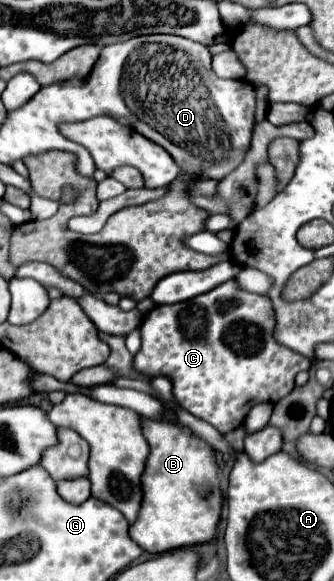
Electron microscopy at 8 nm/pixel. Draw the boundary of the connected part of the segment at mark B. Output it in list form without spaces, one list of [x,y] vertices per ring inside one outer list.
[[[170,411],[168,421],[144,419],[144,437],[150,445],[150,457],[142,473],[144,501],[130,537],[148,553],[166,553],[182,547],[214,541],[222,511],[222,493],[216,479],[218,465],[208,443],[182,427]]]

